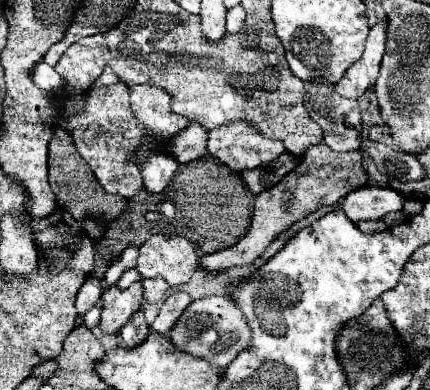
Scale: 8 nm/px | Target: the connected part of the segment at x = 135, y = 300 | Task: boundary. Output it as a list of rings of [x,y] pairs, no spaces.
[[[134,282],[128,290],[118,290],[112,286],[104,294],[104,308],[102,308],[102,318],[100,326],[106,334],[116,334],[122,324],[130,320],[130,316],[140,308],[142,304],[142,284]]]

